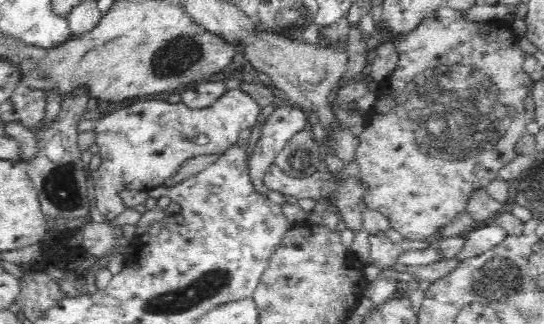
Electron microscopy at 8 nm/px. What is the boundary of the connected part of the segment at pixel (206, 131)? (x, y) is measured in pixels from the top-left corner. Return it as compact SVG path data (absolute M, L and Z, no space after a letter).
M238 88L228 90L218 102L204 109L190 109L182 102L168 103L163 96L157 96L155 100L139 100L130 107L109 113L95 125L95 141L103 159L99 169L91 172L98 210L105 216L106 221L110 222L126 210L119 196L120 191L137 189L156 193L166 179L179 172L185 161L199 155L223 154L233 144L237 144L241 130L251 130L258 123L260 111L260 106Z

